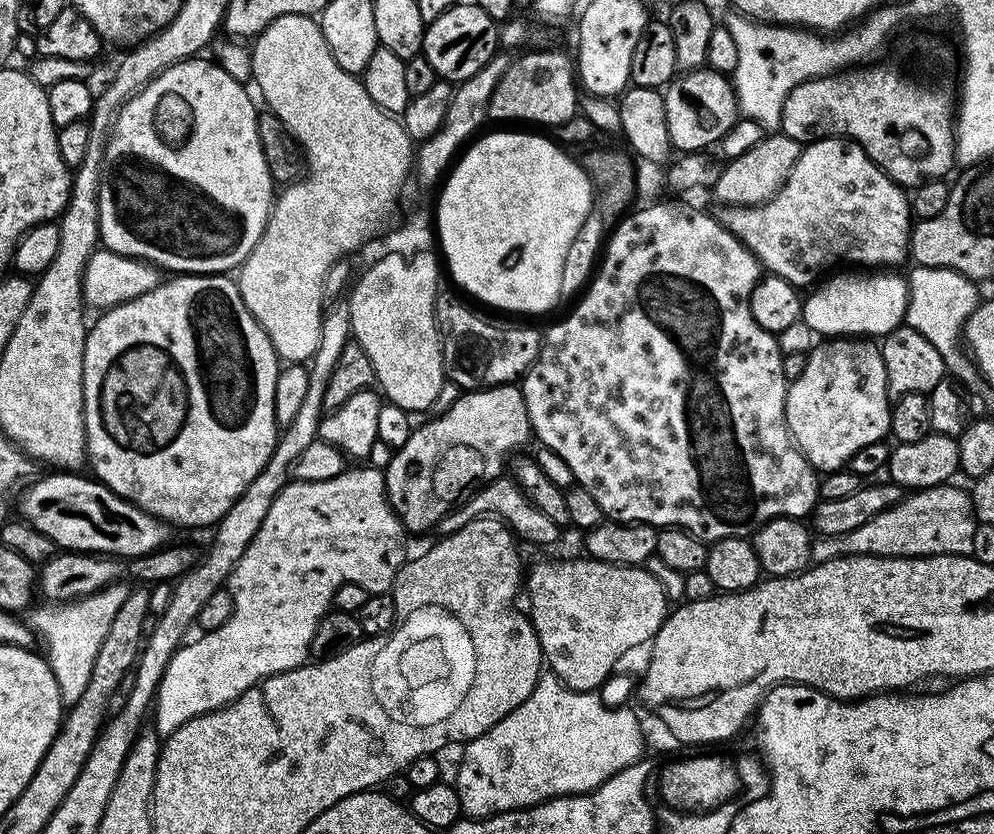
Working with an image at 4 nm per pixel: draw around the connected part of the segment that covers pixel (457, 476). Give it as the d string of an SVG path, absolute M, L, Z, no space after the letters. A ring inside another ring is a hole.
M515 383L465 391L457 395L456 401L445 412L433 415L425 419L423 424L413 427L406 444L393 451L390 466L383 469L388 505L394 509L396 517L404 523L409 533L424 532L427 528L428 531L435 529L437 522L465 499L464 488L471 489L477 483L475 474L467 468L467 464L472 460L468 452L477 452L480 455L476 460L478 467L492 472L488 474L496 474L500 468L499 456L510 455L515 448L522 447L527 440L530 440L531 436L532 427L526 414L524 395ZM456 448L465 448L468 452L456 456Z

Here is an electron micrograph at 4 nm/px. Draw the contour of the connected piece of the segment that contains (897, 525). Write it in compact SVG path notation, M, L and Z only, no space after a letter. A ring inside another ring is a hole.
M949 482L913 491L890 510L866 522L866 526L858 526L858 530L845 536L817 539L815 551L825 560L849 553L876 556L972 556L976 548L978 521L972 511L971 495L954 485Z

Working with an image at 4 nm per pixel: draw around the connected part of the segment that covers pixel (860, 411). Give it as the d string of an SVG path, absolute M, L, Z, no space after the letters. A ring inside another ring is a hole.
M828 338L808 353L802 375L789 383L784 413L793 444L813 468L827 474L841 471L862 446L889 435L892 407L879 343L872 338Z

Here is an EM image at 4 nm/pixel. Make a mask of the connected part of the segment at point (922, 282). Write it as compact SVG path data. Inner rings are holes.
M913 267L912 273L907 273L908 282L908 315L907 327L918 330L926 338L930 338L934 350L942 354L945 369L955 379L971 386L978 380L978 369L966 355L962 347L962 329L970 314L976 309L977 285L958 274L953 268L922 268ZM961 348L961 349L960 349ZM965 356L965 357L964 357Z

